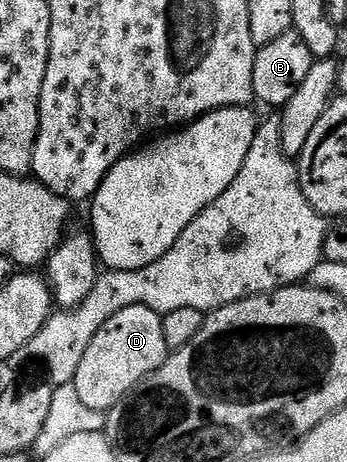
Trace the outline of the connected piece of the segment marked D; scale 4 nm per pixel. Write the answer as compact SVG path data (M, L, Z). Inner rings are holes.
M126 306L126 310L118 310L118 314L114 314L114 318L110 318L102 330L98 330L79 363L74 381L74 387L85 406L107 413L129 392L133 392L151 372L163 366L170 355L166 337L162 335L163 321L161 313L146 306Z

